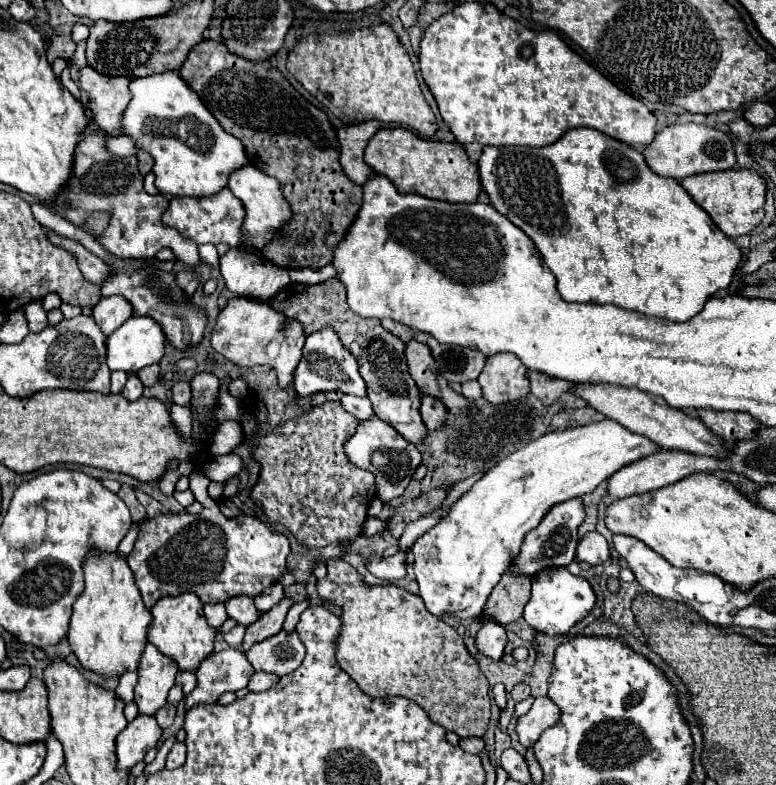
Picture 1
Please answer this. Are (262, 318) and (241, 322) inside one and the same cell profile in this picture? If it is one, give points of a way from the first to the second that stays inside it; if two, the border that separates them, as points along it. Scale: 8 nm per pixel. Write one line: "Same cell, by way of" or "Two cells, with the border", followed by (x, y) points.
Same cell, by way of (253, 326)

